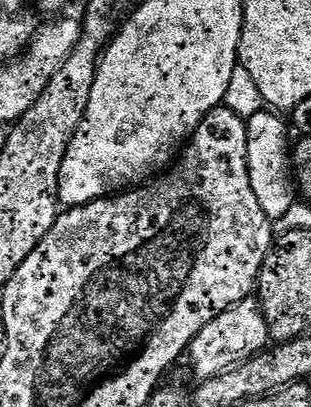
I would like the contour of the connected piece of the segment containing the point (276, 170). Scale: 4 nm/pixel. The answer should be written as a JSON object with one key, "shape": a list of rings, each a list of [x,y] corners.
{"shape":[[[262,110],[249,118],[247,123],[247,163],[249,164],[250,183],[253,192],[257,195],[258,204],[267,218],[273,222],[285,217],[291,210],[295,200],[295,181],[293,173],[293,152],[291,149],[291,139],[289,140],[289,126],[280,119],[280,115],[269,110]]]}

